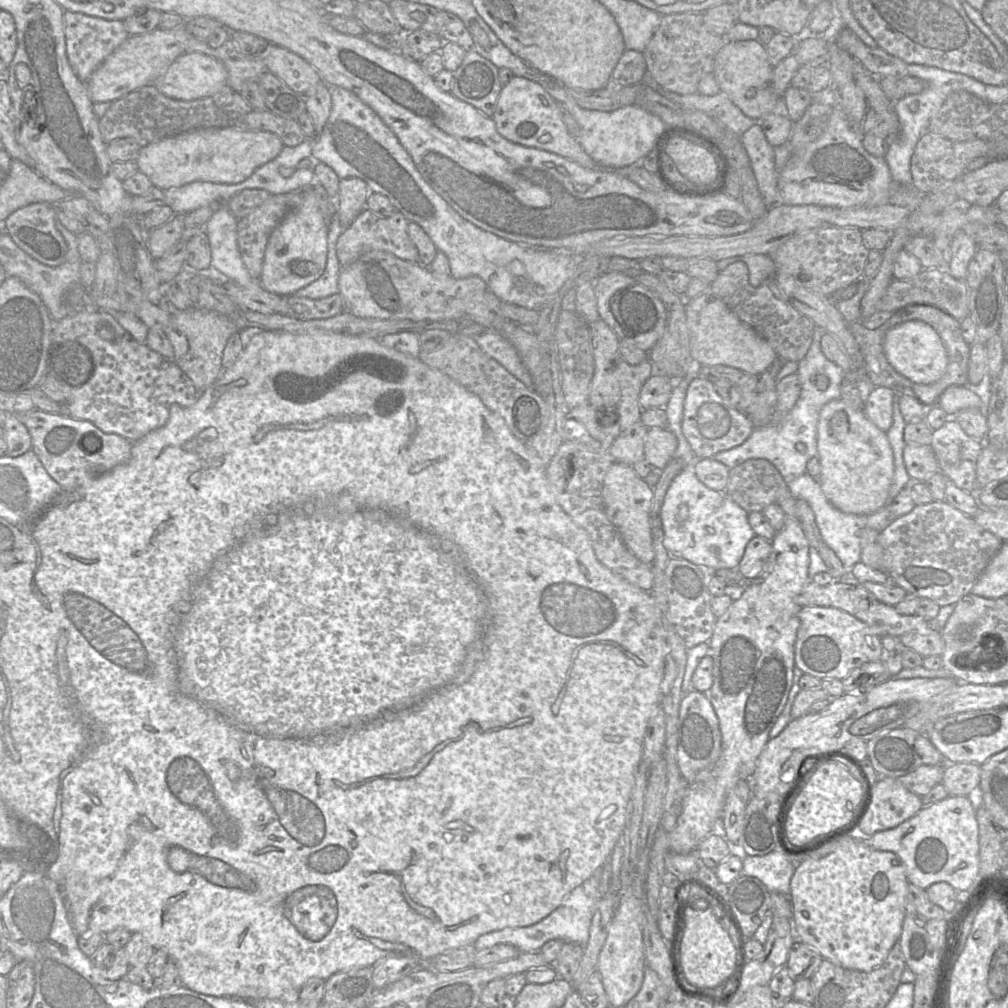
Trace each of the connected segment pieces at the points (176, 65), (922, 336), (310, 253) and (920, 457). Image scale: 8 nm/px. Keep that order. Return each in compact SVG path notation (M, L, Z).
M187 52L176 58L166 72L151 84L169 98L190 101L209 97L220 91L226 85L227 75L223 64L215 58L199 52Z
M912 320L891 328L886 333L883 347L892 367L913 383L934 383L946 370L947 353L941 338L930 325L923 321Z
M305 189L302 203L291 209L271 232L263 258L260 285L268 292L293 295L317 280L327 263L328 224L313 189Z
M906 444L903 458L911 479L924 482L930 475L940 471L937 458L930 445Z

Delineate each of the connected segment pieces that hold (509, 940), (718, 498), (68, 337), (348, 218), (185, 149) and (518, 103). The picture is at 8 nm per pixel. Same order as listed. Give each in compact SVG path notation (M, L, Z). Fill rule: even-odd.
M583 884L574 888L564 897L561 904L541 921L527 927L508 927L479 936L472 948L479 951L496 944L506 943L515 946L520 953L538 952L550 940L562 940L585 947L589 941L590 926L598 899L586 894Z
M693 363L689 370L690 377L675 381L671 397L664 407L668 424L678 440L674 458L685 462L684 469L672 480L661 508L661 520L664 530L664 546L670 557L684 558L704 568L708 572L721 568L738 568L746 545L755 536L749 521L748 512L735 503L725 492L708 488L696 476L695 457L691 446L682 432L684 400L687 389L693 378L698 377L698 369L702 366Z
M80 310L74 311L64 319L54 323L50 347L47 358L46 376L53 378L58 387L65 395L65 405L68 409L68 416L92 422L96 427L105 433L117 434L133 442L144 437L149 432L165 425L169 418L169 410L173 404L183 408L190 407L198 399L199 393L192 381L185 373L171 360L161 356L159 353L148 348L144 343L137 342L115 319L111 311L105 310Z
M361 178L340 179L336 197L336 214L344 229L349 227L366 208L370 193L367 183Z
M200 128L141 147L136 164L138 170L160 190L179 188L194 181L237 184L250 177L258 167L277 157L283 146L281 139L269 131Z
M517 75L513 76L501 89L492 119L499 134L509 141L555 153L584 168L602 168L569 133L561 118L557 101L537 82Z

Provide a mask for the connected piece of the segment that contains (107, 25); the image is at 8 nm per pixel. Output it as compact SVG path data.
M64 10L63 22L68 62L78 78L84 82L90 78L107 56L130 36L122 20L106 20L81 12Z

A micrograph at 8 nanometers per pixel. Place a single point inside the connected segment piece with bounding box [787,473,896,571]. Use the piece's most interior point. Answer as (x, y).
(840, 531)

